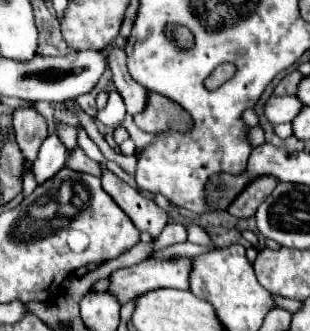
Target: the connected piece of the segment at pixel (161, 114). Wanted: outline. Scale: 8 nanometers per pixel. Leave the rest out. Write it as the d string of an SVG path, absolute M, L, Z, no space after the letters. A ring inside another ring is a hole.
M147 92L147 104L145 110L135 114L135 124L145 130L145 132L161 132L161 130L179 130L185 132L191 126L189 114L175 104L173 100L157 94L157 92Z

